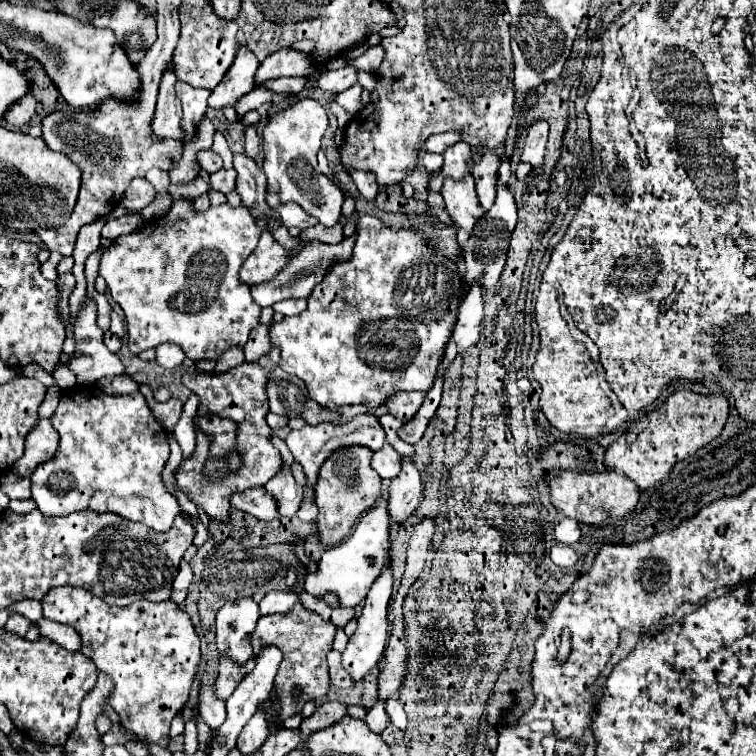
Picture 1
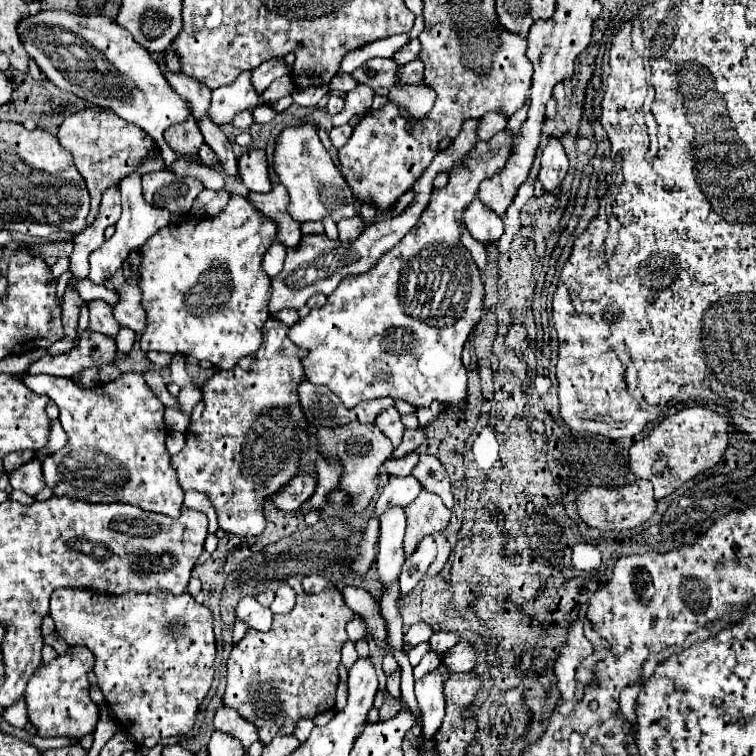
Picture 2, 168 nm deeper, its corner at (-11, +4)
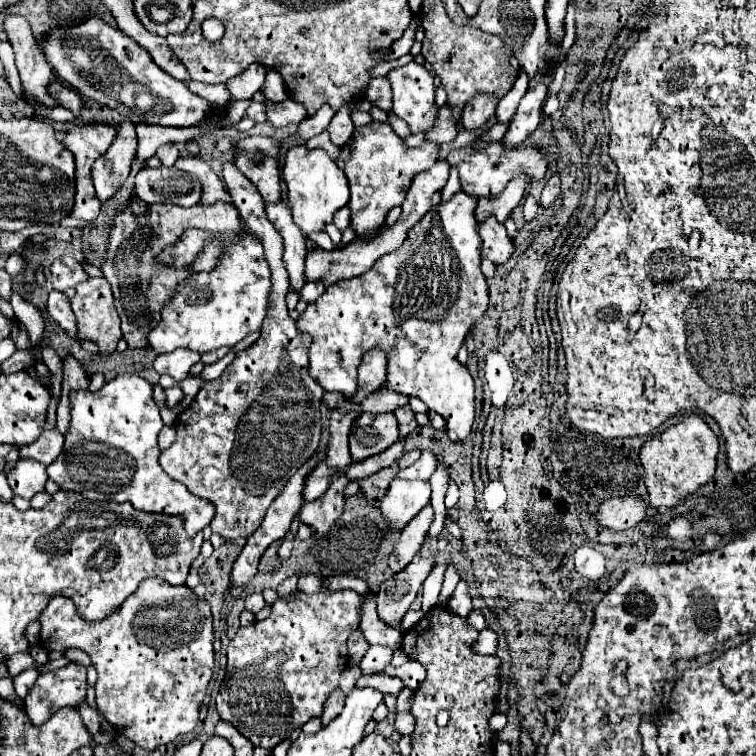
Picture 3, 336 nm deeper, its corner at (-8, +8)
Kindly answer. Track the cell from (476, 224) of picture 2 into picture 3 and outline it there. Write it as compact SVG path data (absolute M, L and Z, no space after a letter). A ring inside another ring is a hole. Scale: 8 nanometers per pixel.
M494 217L480 223L482 237L482 257L490 259L494 265L504 265L516 251L512 239L506 233L506 227L500 225Z

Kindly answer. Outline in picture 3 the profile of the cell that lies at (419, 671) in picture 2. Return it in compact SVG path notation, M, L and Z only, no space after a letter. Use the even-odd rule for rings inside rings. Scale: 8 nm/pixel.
M374 675L374 677L360 677L356 681L356 687L374 687L382 693L388 695L398 695L398 691L402 691L402 681L398 677L390 677L390 675Z

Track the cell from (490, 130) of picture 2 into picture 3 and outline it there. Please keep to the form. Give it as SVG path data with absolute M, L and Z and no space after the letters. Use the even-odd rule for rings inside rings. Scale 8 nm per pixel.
M520 69L520 77L516 79L516 85L512 85L512 89L510 89L510 91L500 99L500 103L498 103L496 115L498 115L498 121L500 121L500 123L508 123L508 121L514 117L516 107L518 107L520 99L524 97L526 89L528 89L528 81L530 81L528 73L524 73L524 69Z

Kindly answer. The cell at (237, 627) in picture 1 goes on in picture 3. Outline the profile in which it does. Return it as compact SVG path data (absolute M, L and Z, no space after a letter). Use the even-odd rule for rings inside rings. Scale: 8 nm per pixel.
M252 593L252 595L246 597L246 609L248 609L248 611L258 613L258 611L262 611L262 607L264 607L264 597L262 597L262 593Z

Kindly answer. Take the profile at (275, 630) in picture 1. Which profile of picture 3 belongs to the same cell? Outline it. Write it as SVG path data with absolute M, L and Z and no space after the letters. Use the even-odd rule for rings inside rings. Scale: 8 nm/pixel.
M350 589L330 595L308 595L304 591L294 591L272 603L272 611L264 621L240 627L228 645L226 677L216 697L216 709L220 719L236 725L236 729L254 747L274 749L308 719L320 717L324 701L338 687L340 673L346 669L346 639L358 629L362 601L362 595Z

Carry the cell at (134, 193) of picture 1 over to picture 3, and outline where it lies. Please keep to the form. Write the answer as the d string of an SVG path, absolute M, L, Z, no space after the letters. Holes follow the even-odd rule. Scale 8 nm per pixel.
M144 167L136 175L136 195L146 203L192 207L202 197L202 185L196 177L176 167Z

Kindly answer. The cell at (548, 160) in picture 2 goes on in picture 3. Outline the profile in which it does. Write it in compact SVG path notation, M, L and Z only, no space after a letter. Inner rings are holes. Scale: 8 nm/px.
M554 175L552 179L548 179L544 191L542 191L542 199L540 199L540 207L542 209L550 209L554 207L556 199L560 197L560 177Z

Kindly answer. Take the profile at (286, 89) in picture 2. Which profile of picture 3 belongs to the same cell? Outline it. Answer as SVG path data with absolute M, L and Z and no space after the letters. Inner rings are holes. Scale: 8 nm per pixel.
M92 17L82 25L54 29L44 39L44 53L48 63L56 69L58 77L68 81L74 89L86 97L118 109L120 115L132 119L134 123L152 123L152 125L170 125L170 127L200 127L212 117L220 117L218 127L236 125L250 105L246 101L230 101L222 109L212 107L202 97L194 95L182 81L168 77L144 47L128 39L120 29L106 25L100 17Z

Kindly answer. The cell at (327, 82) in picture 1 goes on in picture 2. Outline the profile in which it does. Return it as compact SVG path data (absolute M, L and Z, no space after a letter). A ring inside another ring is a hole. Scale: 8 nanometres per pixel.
M371 59L353 71L357 83L369 85L371 89L391 87L397 83L397 63L393 59Z

